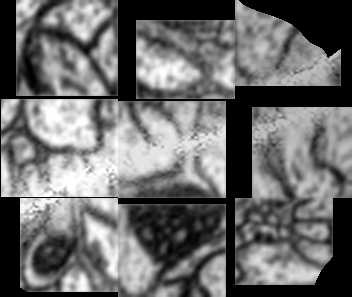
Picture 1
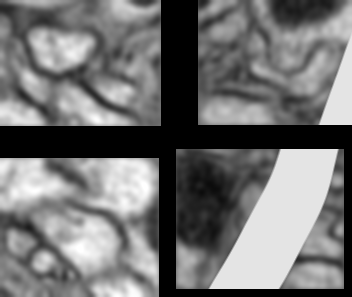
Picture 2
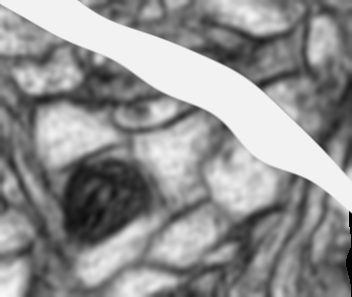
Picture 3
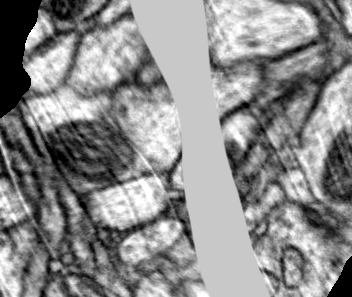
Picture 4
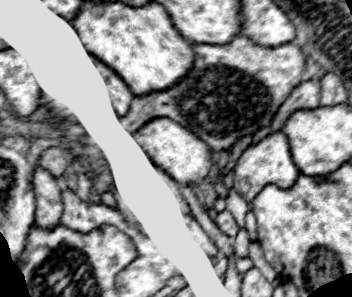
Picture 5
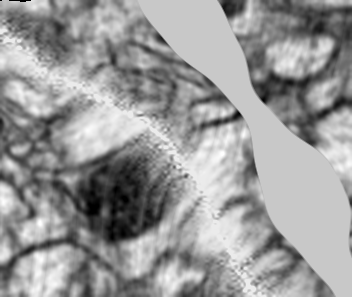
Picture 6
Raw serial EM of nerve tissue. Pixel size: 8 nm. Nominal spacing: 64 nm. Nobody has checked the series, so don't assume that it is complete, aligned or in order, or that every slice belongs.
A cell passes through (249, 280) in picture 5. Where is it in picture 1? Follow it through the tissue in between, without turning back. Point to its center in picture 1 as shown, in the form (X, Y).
(322, 253)

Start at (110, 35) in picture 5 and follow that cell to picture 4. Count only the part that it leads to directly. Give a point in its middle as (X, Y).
(159, 127)

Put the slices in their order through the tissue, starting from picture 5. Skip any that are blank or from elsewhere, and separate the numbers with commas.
5, 2, 6, 1, 3, 4

